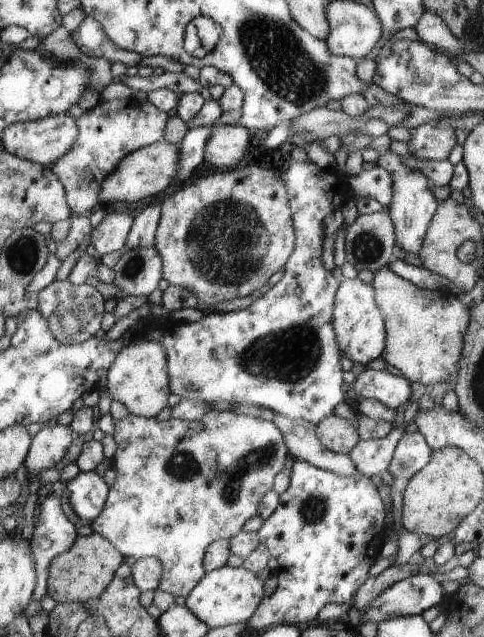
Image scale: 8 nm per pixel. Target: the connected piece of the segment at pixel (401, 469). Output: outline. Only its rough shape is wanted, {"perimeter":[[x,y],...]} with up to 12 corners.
{"perimeter":[[418,430],[406,433],[389,472],[410,482],[432,461],[434,450]]}

